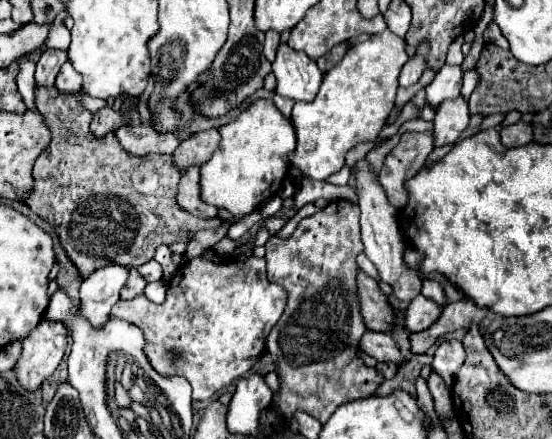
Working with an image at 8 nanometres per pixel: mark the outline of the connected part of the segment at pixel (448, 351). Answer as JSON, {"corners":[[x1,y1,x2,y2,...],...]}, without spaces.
{"corners":[[447,340,441,342,441,346,437,348,431,368,445,380,445,384,449,384,449,388,453,386,453,380,457,378,457,372,461,370,465,362,465,350,463,344,459,340]]}

